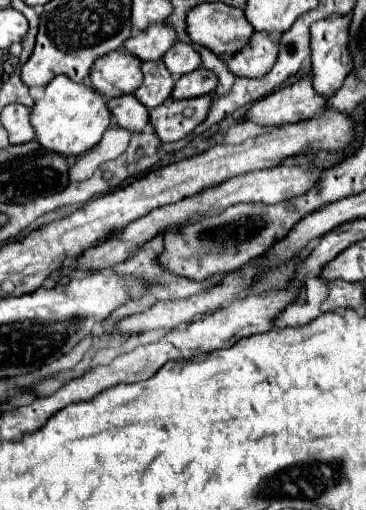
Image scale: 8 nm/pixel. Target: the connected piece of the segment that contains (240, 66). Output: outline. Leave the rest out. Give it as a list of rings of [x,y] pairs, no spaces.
[[[253,33],[241,51],[225,59],[225,65],[235,77],[263,77],[269,73],[275,59],[277,39],[271,39],[267,33]]]

